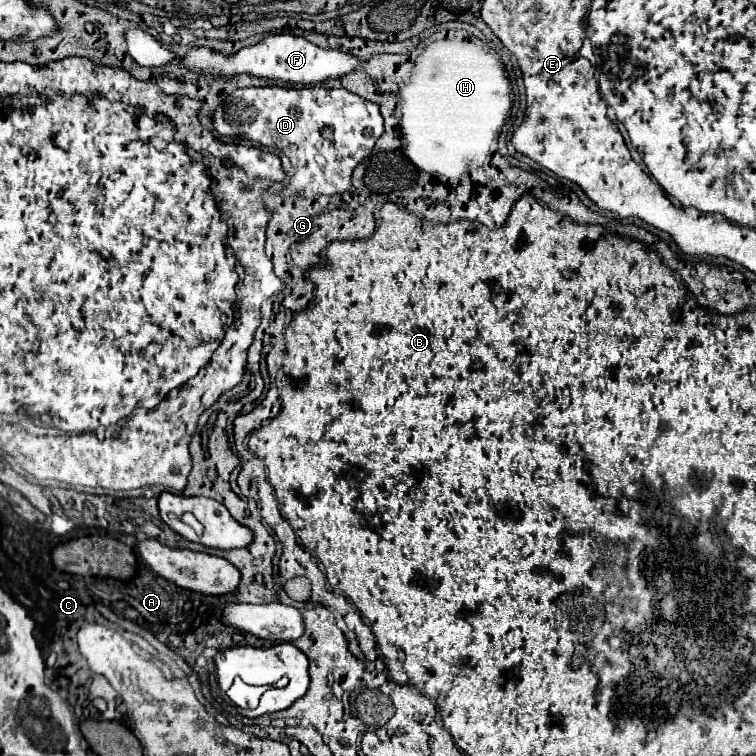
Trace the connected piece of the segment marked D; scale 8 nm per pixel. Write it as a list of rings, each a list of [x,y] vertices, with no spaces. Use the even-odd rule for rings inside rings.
[[[251,87],[233,91],[211,115],[213,127],[221,137],[239,135],[243,139],[259,141],[263,147],[271,147],[283,153],[293,165],[293,177],[279,191],[281,197],[317,199],[319,195],[343,195],[351,189],[351,175],[359,163],[363,163],[375,141],[383,135],[383,117],[379,105],[347,91],[347,89],[325,89],[325,87]]]

